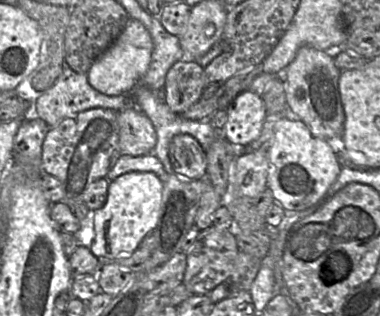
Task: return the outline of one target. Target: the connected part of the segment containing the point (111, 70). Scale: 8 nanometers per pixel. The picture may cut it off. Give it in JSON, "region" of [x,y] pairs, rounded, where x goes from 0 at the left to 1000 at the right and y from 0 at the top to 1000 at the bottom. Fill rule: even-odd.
{"region":[[[342,57],[305,130],[245,199],[229,228],[234,266],[263,294],[308,304],[339,291],[371,256],[392,215],[403,165],[403,127],[384,85]]]}

